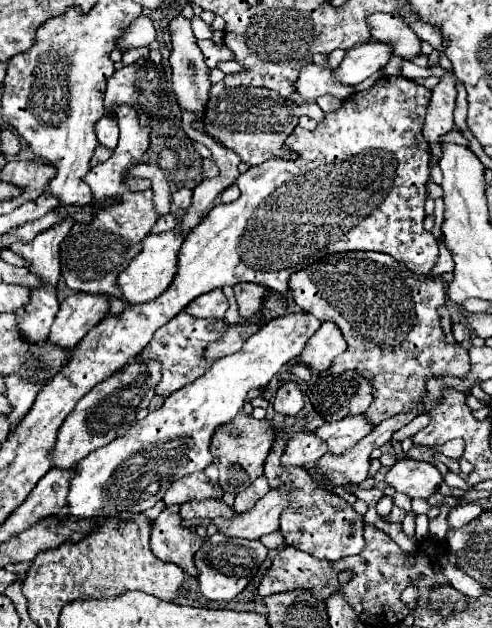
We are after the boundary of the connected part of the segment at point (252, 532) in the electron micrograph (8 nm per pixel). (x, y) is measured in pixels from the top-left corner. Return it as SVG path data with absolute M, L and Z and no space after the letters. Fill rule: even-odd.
M285 486L283 492L271 490L265 498L261 498L249 512L237 514L231 520L213 518L213 526L231 538L245 538L245 540L259 540L265 534L279 530L279 514L287 506L287 496L291 488Z

